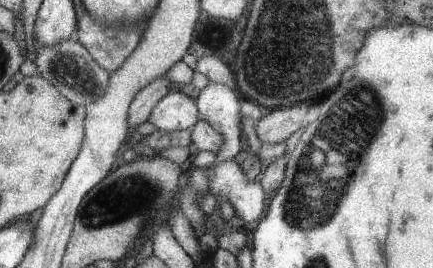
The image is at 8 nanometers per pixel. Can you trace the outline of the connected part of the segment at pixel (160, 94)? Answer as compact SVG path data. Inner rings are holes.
M165 74L139 90L128 109L129 127L137 127L148 121L153 108L170 92L171 85L173 82Z

